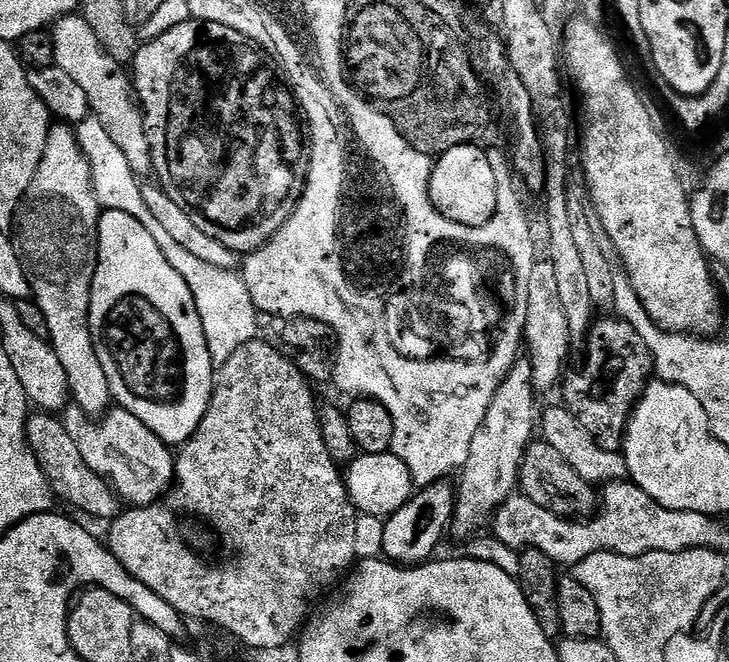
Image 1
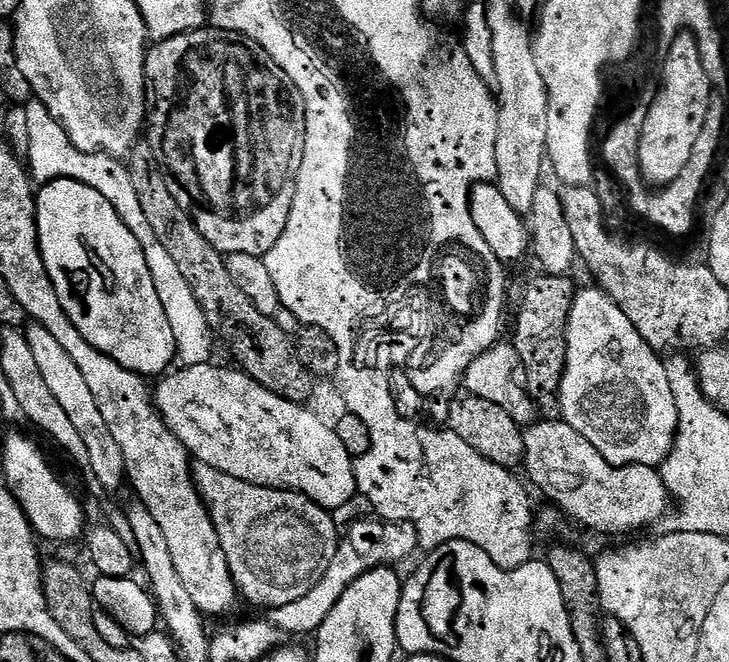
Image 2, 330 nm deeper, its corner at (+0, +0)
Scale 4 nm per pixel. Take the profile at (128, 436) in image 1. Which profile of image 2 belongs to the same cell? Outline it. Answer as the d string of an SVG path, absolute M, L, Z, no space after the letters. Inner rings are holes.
M199 462L193 463L192 481L200 491L200 499L208 507L214 530L218 530L218 542L222 542L230 574L236 583L237 593L243 599L245 596L256 608L281 608L290 602L298 602L298 598L306 598L306 594L322 582L342 539L341 529L337 528L329 509L318 506L301 492L254 486L250 482L242 482L242 478L230 478L230 474L222 474L222 470L214 470L214 466Z

